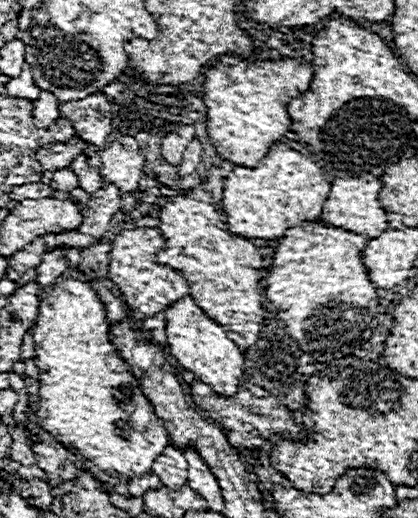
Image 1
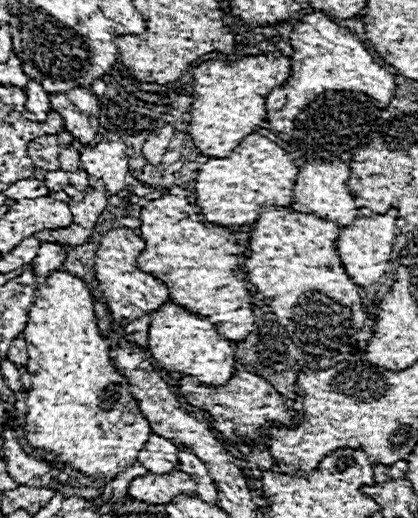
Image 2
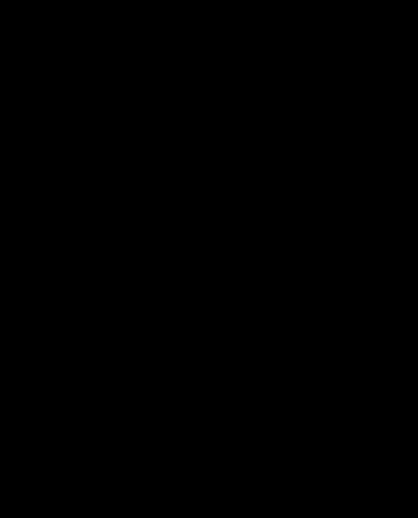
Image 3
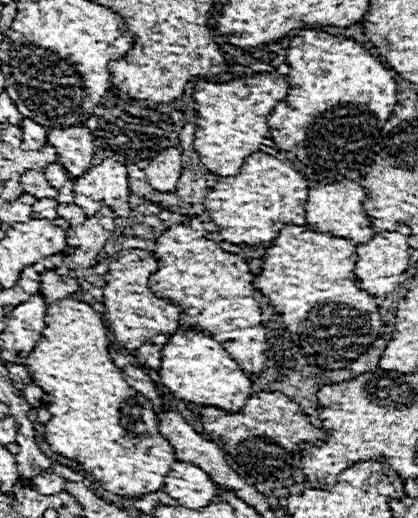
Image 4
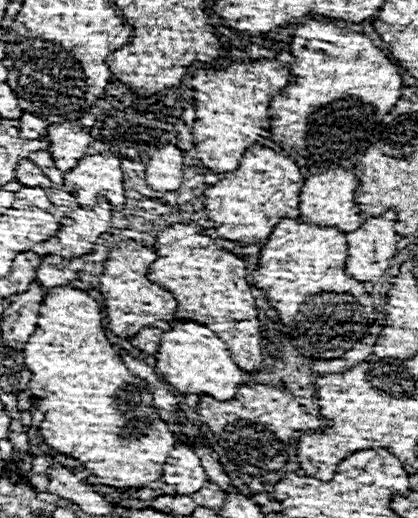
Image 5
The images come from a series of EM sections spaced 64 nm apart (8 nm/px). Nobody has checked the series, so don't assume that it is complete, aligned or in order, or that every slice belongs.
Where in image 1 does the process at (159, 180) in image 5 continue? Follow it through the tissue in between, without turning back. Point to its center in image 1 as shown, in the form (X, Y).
(172, 147)

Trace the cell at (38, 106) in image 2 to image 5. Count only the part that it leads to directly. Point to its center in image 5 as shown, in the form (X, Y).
(31, 127)

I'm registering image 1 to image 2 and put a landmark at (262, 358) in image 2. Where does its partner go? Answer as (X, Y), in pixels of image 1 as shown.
(271, 373)

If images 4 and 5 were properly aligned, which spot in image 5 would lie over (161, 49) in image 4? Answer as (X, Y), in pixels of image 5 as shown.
(156, 35)

